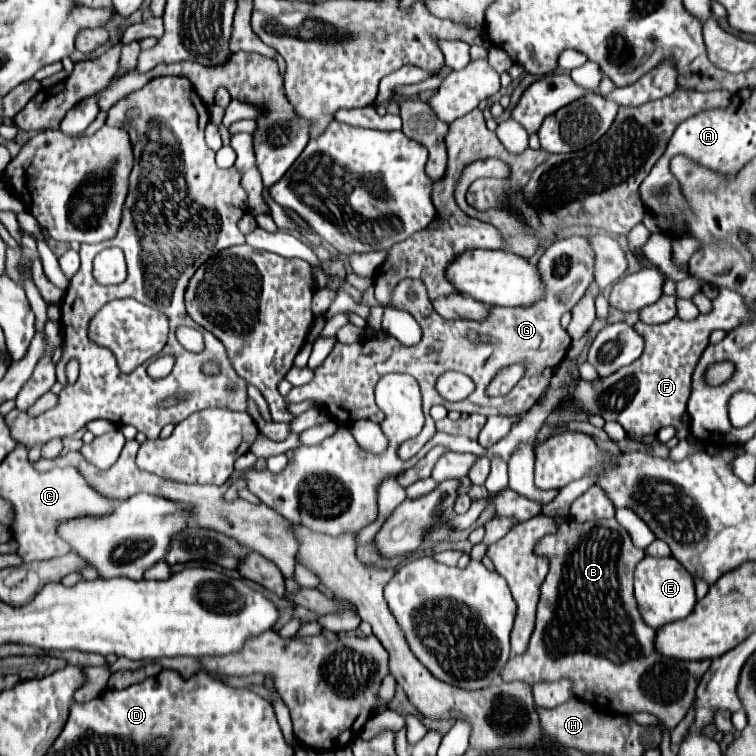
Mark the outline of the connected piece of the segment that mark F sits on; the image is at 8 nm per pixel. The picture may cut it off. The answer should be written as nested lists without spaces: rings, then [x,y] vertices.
[[[720,289],[718,297],[712,301],[712,311],[706,315],[698,315],[692,321],[682,321],[674,317],[660,325],[646,325],[638,321],[634,325],[636,333],[644,337],[642,355],[630,363],[628,367],[618,369],[608,379],[596,379],[588,385],[580,381],[576,389],[570,387],[570,377],[566,371],[566,361],[556,367],[550,385],[568,385],[568,401],[572,409],[582,413],[602,415],[604,421],[618,421],[628,435],[656,435],[660,427],[672,425],[678,429],[678,439],[686,439],[690,435],[688,427],[682,423],[682,413],[686,411],[686,403],[692,391],[692,373],[698,365],[702,351],[708,347],[708,337],[714,329],[732,331],[740,323],[750,321],[752,313],[748,311],[744,299],[738,293]]]

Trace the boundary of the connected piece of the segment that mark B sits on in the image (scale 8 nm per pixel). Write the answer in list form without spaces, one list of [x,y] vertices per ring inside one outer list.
[[[572,517],[556,519],[558,533],[546,535],[538,545],[536,553],[550,559],[550,571],[542,583],[542,595],[536,613],[536,629],[532,633],[528,651],[524,655],[514,655],[504,671],[504,681],[524,681],[530,685],[542,681],[572,681],[574,697],[592,705],[604,715],[632,715],[632,713],[652,713],[668,729],[674,729],[688,709],[696,701],[696,687],[702,675],[708,671],[710,661],[678,661],[660,657],[654,649],[656,629],[648,627],[638,613],[632,573],[640,559],[644,559],[644,549],[632,545],[632,539],[616,519],[600,519],[588,523],[576,523]]]

